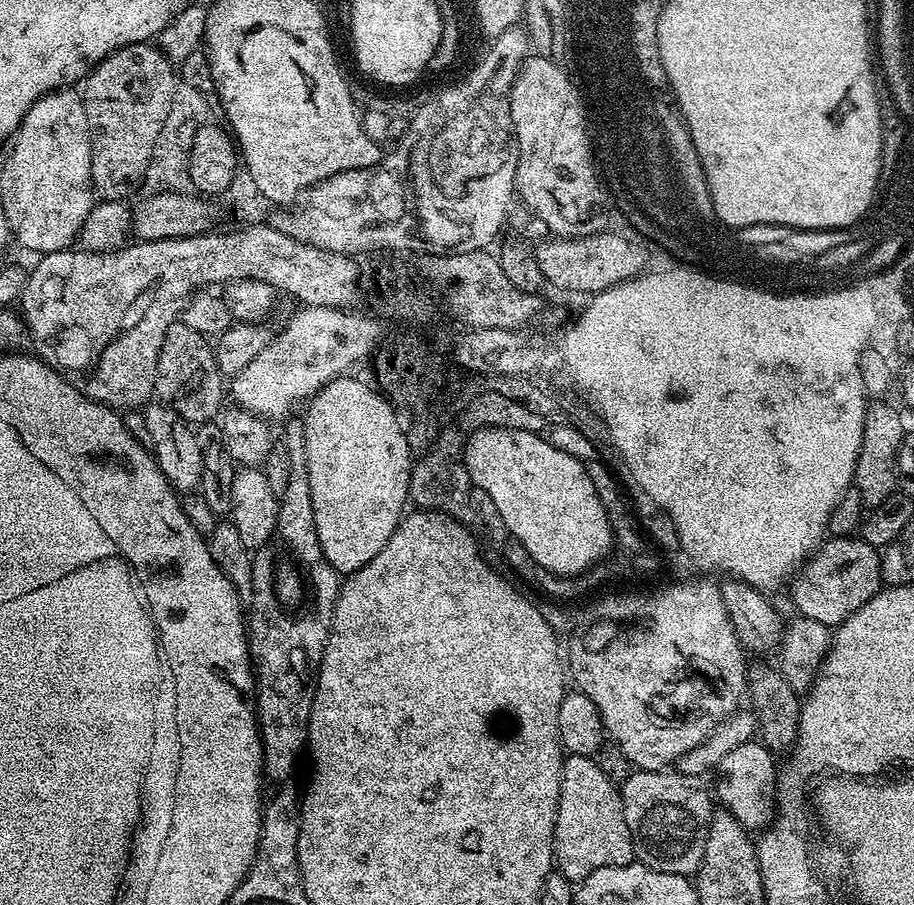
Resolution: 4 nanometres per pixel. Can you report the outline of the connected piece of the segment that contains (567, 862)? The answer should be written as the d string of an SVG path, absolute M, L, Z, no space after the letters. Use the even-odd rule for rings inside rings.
M569 755L560 772L560 801L556 811L556 838L554 841L554 864L567 880L583 882L591 872L606 866L622 866L633 863L634 849L630 826L626 826L626 814L617 781L606 778L598 770L591 756Z

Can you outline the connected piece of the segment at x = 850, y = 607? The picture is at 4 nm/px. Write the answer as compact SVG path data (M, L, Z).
M840 534L832 538L836 540L825 539L791 577L792 604L801 617L835 626L880 591L880 552L865 540L850 537Z

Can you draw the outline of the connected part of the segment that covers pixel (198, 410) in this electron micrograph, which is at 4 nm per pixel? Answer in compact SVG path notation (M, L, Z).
M177 320L166 330L156 367L157 372L164 372L164 376L168 376L168 392L176 396L176 413L181 416L184 412L194 412L191 423L196 426L211 421L220 404L220 392L216 387L220 384L222 373L216 363L213 347L208 342L205 335Z

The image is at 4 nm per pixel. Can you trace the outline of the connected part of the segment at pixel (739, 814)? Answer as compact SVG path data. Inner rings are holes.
M755 739L750 740L746 742L742 746L735 747L734 750L730 752L730 754L726 755L726 758L721 760L719 767L718 767L718 773L720 773L720 777L716 780L716 792L715 795L718 797L720 795L720 800L723 805L723 807L730 813L734 814L734 818L738 818L738 822L742 822L744 824L744 827L749 830L755 830L755 828L758 828L757 830L764 830L768 827L769 824L772 822L772 813L774 811L774 801L776 798L776 773L778 771L778 764L777 761L772 761L772 758L774 758L773 753L768 750L768 748L765 747L763 743L757 742Z

